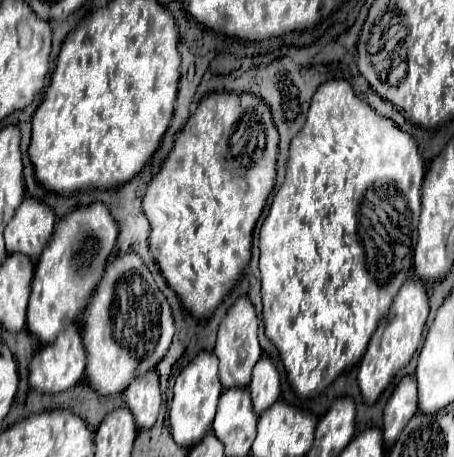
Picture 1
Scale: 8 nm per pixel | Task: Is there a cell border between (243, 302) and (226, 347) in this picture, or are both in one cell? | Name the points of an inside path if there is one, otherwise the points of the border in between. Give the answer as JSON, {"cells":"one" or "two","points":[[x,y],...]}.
{"cells":"one","points":[[232,325]]}

